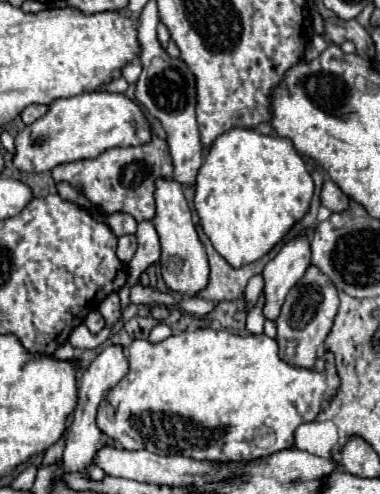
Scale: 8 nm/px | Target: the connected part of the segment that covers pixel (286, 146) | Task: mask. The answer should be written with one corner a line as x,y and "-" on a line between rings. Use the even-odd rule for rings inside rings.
232,128
218,136
204,154
204,162
194,182
194,208
200,216
200,226
214,248
238,268
238,264
252,264
262,258
284,234
306,214
314,194
314,182
306,172
304,160
294,150
288,138
266,136
256,130

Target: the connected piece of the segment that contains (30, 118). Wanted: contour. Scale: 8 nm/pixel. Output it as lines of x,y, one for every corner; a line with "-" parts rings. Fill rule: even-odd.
30,104
30,106
22,112
22,120
24,120
24,124
32,124
32,122
36,122
38,118
42,118
46,112
48,112
48,106
46,106
46,104

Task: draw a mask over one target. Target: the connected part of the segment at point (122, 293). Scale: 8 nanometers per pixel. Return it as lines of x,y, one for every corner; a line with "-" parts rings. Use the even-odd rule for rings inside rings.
150,220
138,222
136,238
138,238
138,250
136,250
134,258
128,262
128,282
126,282
126,286
123,286
118,291
122,308
126,308
126,306
130,304
130,298
128,298
130,286
136,284
136,282
140,280
140,274
142,274
152,262
158,262
158,258
160,258
158,234
156,234
156,228
154,228
154,224
152,224

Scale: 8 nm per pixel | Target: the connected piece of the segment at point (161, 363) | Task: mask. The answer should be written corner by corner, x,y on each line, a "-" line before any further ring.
210,326
172,334
154,346
138,338
128,348
128,360
128,376
112,388
102,408
98,408
98,426
124,450
146,448
160,456
180,454
194,460
254,460
286,450
286,446
292,448
296,428
304,422
314,422
322,412
322,402
330,402
340,388
332,352
320,356
322,370
298,368
278,356
276,338
268,338
266,334
242,336

